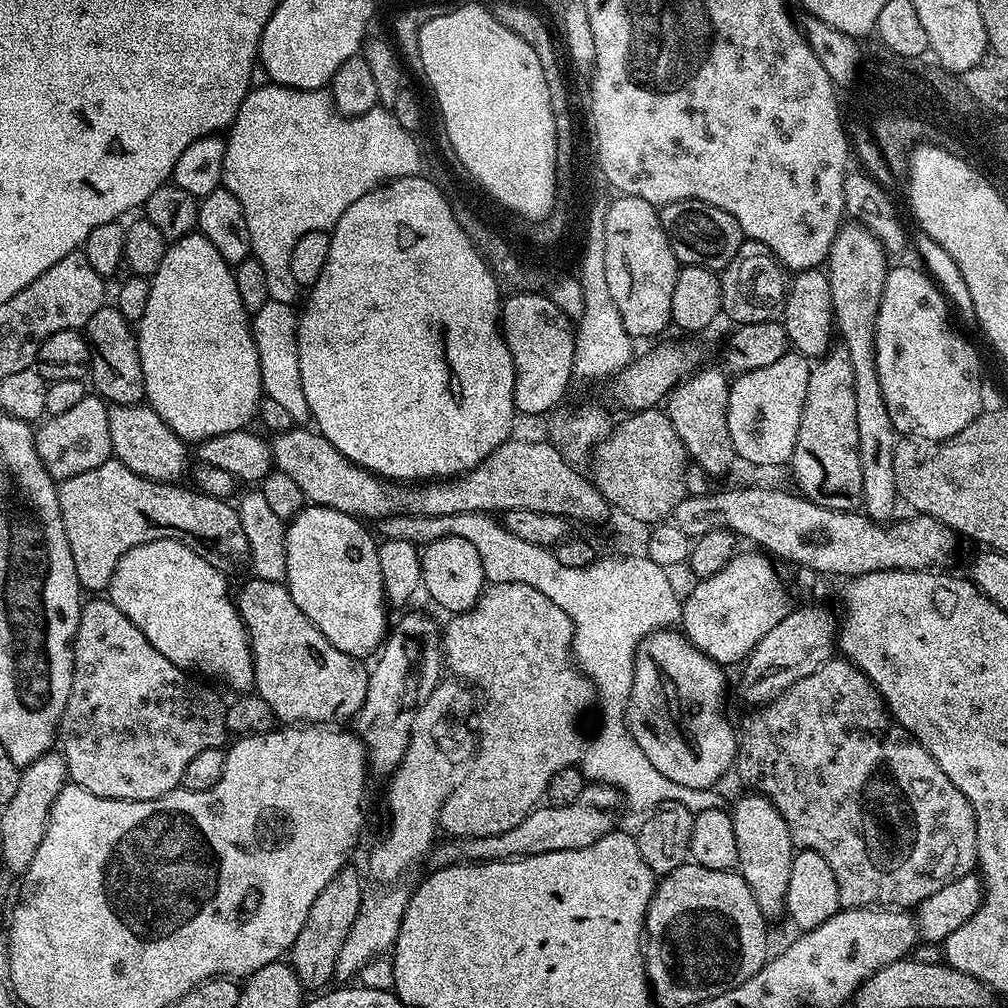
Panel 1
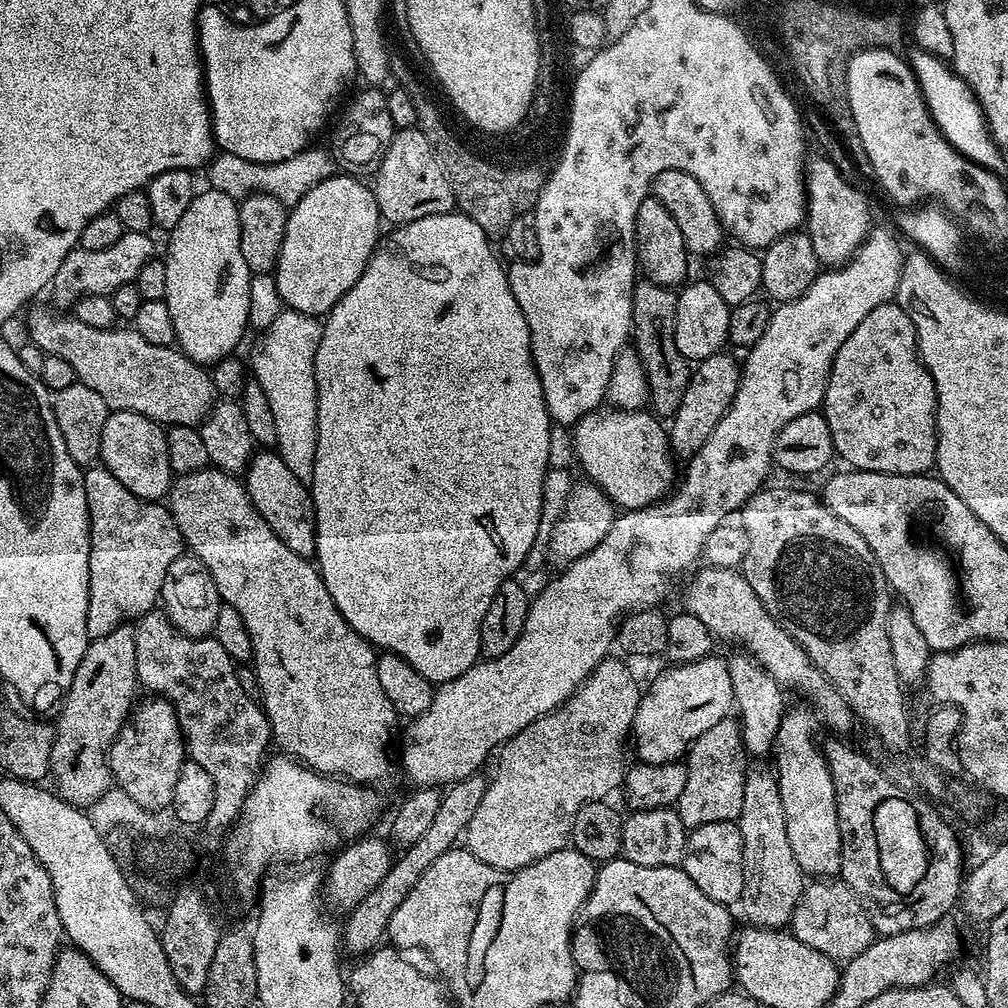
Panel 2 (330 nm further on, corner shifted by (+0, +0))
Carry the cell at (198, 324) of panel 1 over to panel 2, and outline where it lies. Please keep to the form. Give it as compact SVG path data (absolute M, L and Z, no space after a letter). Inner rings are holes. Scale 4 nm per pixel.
M209 187L208 192L197 191L186 214L178 218L178 226L170 230L168 253L162 256L166 266L166 294L170 318L174 318L176 344L195 364L212 366L231 357L248 328L248 315L252 312L252 273L242 258L240 241L240 206L237 197Z

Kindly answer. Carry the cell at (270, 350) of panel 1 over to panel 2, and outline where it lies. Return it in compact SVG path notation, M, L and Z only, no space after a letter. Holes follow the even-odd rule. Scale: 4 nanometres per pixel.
M280 310L280 313L268 324L268 329L260 336L260 341L252 348L251 375L262 386L263 393L270 401L270 410L274 414L275 451L280 453L282 462L303 484L311 485L314 474L314 458L318 442L318 394L316 393L316 375L314 374L314 358L318 354L318 342L322 324L315 316L307 316L301 312Z

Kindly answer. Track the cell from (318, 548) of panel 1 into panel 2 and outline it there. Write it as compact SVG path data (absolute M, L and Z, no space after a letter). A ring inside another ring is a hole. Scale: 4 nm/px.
M260 450L249 460L242 483L248 489L250 502L262 514L266 526L278 534L278 538L290 550L300 556L311 557L316 550L316 512L312 509L312 494L309 485L294 478L293 472L282 462L280 453L275 450Z

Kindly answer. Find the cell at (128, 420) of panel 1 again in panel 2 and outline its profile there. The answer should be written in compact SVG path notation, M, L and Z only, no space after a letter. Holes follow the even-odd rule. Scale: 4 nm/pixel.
M215 466L177 475L172 481L172 487L168 489L166 507L171 512L180 531L180 537L190 549L191 555L197 556L208 567L221 601L227 607L238 610L238 614L242 614L242 622L252 639L251 663L254 665L260 688L258 696L262 701L264 714L268 717L268 724L272 727L275 743L280 743L279 751L299 760L307 768L313 768L314 771L333 778L347 778L357 786L376 786L379 780L386 779L388 771L392 768L392 760L388 757L388 743L392 740L392 723L397 723L398 717L390 706L390 698L386 698L386 690L382 690L382 682L378 682L378 652L350 627L346 618L342 618L338 606L334 606L334 598L330 598L330 590L326 590L326 582L320 577L319 567L309 557L300 556L294 550L290 550L290 546L282 543L278 534L274 534L274 530L266 526L262 514L258 514L258 510L250 502L248 489L243 483L235 475L221 472Z

